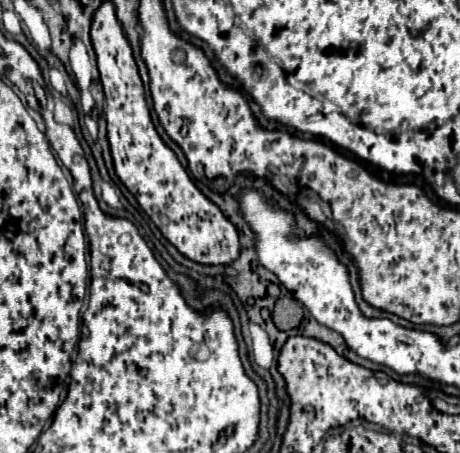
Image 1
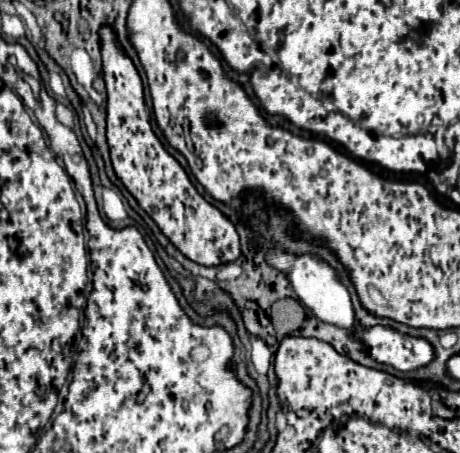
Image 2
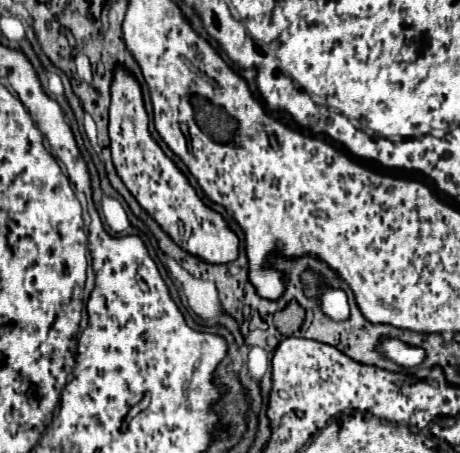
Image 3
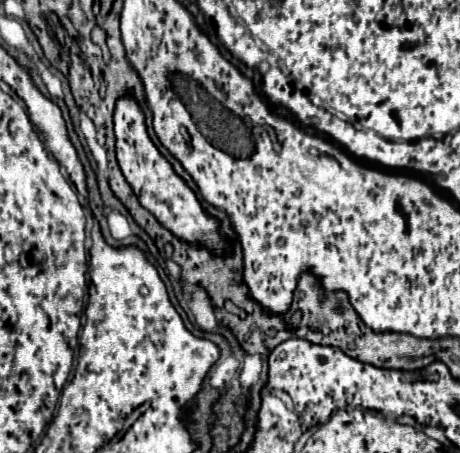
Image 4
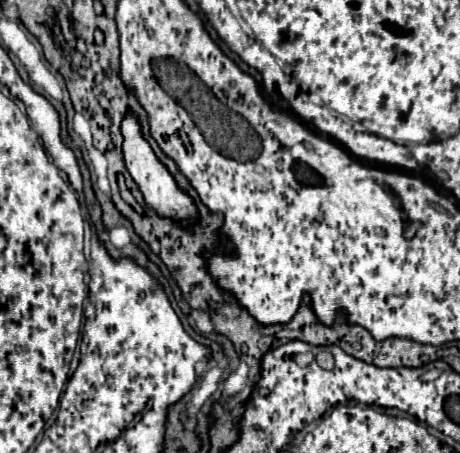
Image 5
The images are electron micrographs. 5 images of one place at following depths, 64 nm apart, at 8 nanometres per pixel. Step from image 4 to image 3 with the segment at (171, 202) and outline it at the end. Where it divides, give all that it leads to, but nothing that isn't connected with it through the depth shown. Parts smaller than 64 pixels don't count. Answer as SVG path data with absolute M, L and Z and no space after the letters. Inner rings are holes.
M116 68L116 80L112 80L112 104L110 104L110 150L118 176L138 200L138 204L160 224L160 228L190 254L208 260L210 264L224 264L238 258L238 236L230 232L224 218L212 212L190 186L186 176L174 166L162 152L156 140L148 132L148 114L144 110L140 84L128 76L122 68Z

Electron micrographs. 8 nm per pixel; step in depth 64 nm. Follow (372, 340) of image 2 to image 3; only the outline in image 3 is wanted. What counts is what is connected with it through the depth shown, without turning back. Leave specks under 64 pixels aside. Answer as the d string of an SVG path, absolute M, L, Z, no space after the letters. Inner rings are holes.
M384 338L382 344L378 346L378 350L386 358L390 358L392 362L396 362L396 364L400 364L404 368L418 366L424 360L424 350L422 348L412 348L412 346L406 346L404 342L392 340L392 338Z

